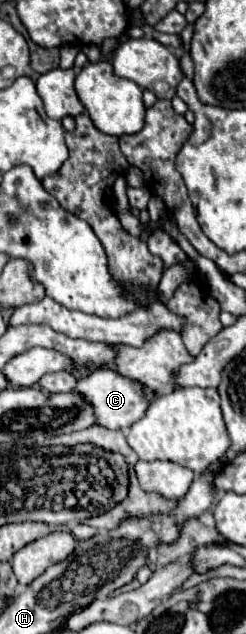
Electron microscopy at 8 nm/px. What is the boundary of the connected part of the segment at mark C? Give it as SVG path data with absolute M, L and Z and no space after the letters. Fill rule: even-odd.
M98 369L90 377L76 383L76 391L82 393L94 407L96 423L106 429L126 429L134 421L142 419L142 415L146 413L152 399L142 399L142 391L138 391L138 387L144 387L144 385L140 381L130 379L112 369Z

